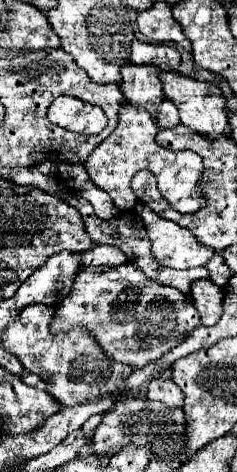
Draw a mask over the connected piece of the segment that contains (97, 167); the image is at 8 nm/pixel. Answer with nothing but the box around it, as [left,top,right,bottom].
[83,103,205,213]

